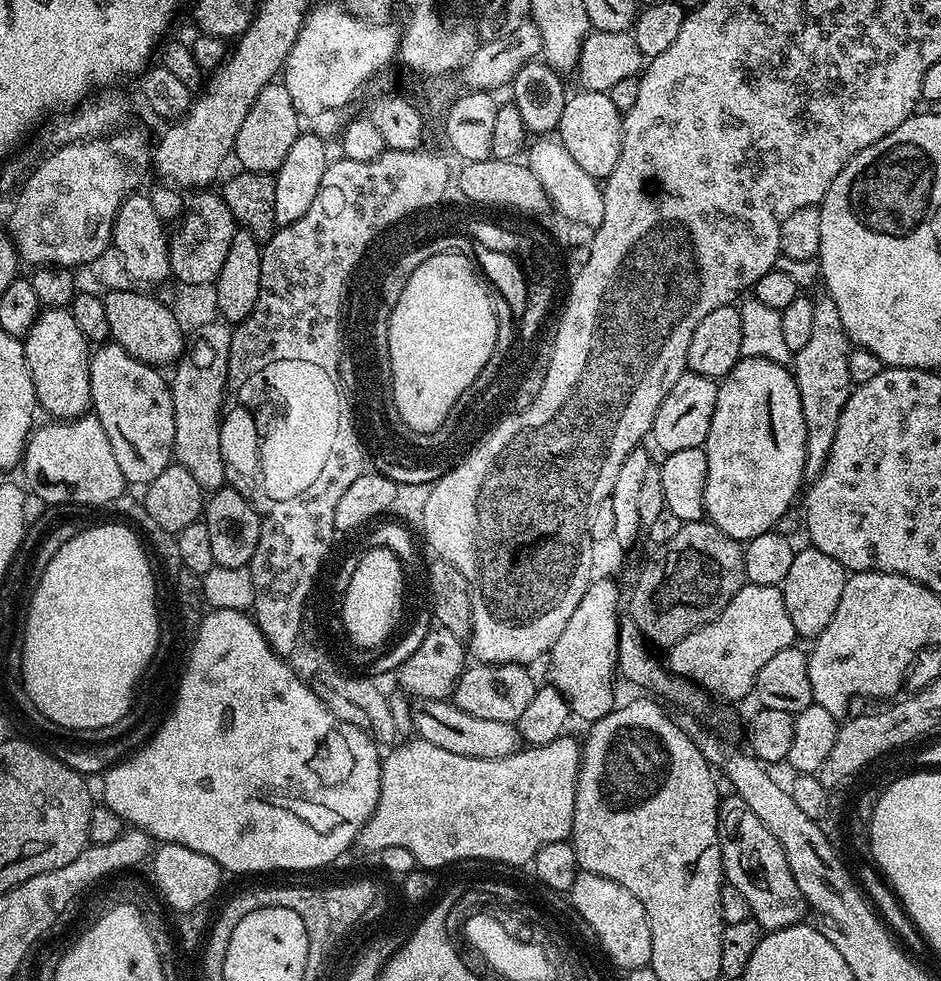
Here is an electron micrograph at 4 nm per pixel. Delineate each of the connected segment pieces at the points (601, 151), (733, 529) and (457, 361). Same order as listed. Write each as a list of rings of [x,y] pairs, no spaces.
[[[573,91],[562,110],[558,139],[564,149],[590,174],[601,182],[618,166],[618,154],[622,150],[622,114],[610,102],[607,92]]]
[[[745,356],[728,371],[727,376],[719,381],[716,390],[716,405],[714,406],[714,418],[710,422],[710,434],[708,443],[703,445],[704,453],[708,459],[708,473],[706,474],[706,494],[704,495],[704,511],[707,519],[722,534],[741,542],[747,542],[758,538],[758,534],[766,534],[773,531],[778,518],[782,517],[788,508],[797,503],[801,495],[800,483],[806,480],[804,463],[806,462],[806,422],[802,418],[802,398],[798,394],[795,375],[785,365],[778,362],[770,362],[766,358],[754,358]]]
[[[462,254],[435,256],[406,282],[402,298],[398,298],[389,320],[389,356],[392,367],[392,401],[397,417],[403,424],[415,432],[436,432],[438,426],[446,422],[446,414],[458,400],[458,396],[486,366],[495,346],[492,344],[492,332],[496,328],[490,318],[488,299],[483,298],[482,290],[474,285],[475,267],[472,260],[462,258]]]

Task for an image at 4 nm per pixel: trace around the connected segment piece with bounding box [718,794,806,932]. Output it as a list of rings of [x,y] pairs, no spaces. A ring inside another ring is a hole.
[[[728,794],[721,799],[718,834],[725,881],[750,902],[752,919],[758,921],[765,932],[801,923],[806,913],[804,895],[798,890],[798,882],[794,882],[794,874],[790,874],[786,850],[782,850],[778,838],[762,826],[758,814],[754,814],[740,796]]]

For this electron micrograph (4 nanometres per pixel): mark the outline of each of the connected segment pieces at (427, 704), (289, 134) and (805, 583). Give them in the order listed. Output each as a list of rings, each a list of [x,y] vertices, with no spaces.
[[[451,699],[416,700],[412,708],[412,724],[416,727],[415,735],[426,742],[434,742],[434,746],[442,750],[450,750],[450,754],[462,754],[466,758],[506,758],[521,747],[520,730],[516,724],[494,722],[490,718],[474,718],[474,714],[466,714],[466,710],[458,710]]]
[[[273,82],[265,86],[254,98],[254,106],[250,106],[250,114],[246,114],[246,122],[242,122],[242,130],[238,130],[238,138],[234,149],[234,160],[245,172],[267,172],[275,174],[286,162],[286,154],[290,154],[290,146],[299,138],[302,131],[302,117],[295,110],[290,94],[283,83]]]
[[[805,546],[797,551],[782,585],[786,610],[790,614],[790,622],[794,622],[797,637],[815,638],[826,630],[826,626],[830,626],[830,618],[834,618],[834,610],[838,610],[838,602],[842,599],[842,590],[846,590],[849,575],[848,569],[830,558],[830,554],[822,554],[822,550]]]

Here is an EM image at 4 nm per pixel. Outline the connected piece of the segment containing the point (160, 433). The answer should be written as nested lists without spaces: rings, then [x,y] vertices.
[[[114,342],[99,345],[90,356],[91,411],[102,430],[106,430],[110,450],[114,450],[114,458],[118,461],[118,470],[122,470],[129,485],[147,486],[174,460],[174,398],[169,381],[160,372],[163,371],[159,367],[126,354],[126,350]]]

